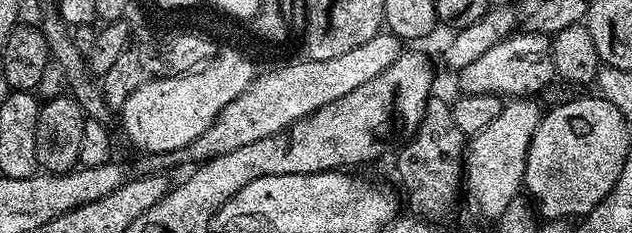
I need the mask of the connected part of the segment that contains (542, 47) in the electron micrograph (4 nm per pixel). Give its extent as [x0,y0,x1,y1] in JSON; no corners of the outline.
[459,31,555,98]

